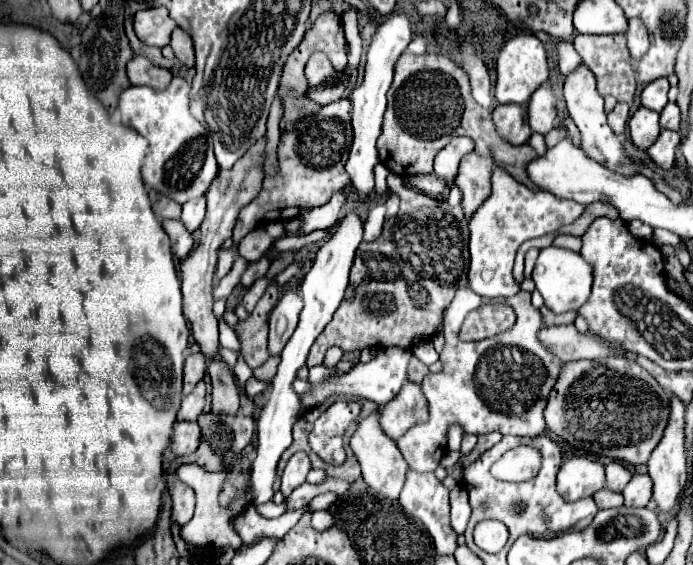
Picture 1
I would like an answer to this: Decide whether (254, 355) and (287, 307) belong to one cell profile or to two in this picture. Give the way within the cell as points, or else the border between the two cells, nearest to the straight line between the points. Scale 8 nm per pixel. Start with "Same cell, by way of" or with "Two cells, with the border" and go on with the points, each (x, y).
Two cells, with the border (269, 357), (269, 324), (267, 319), (269, 318), (269, 313), (274, 309), (274, 306), (276, 306), (278, 300), (281, 298), (281, 294)

